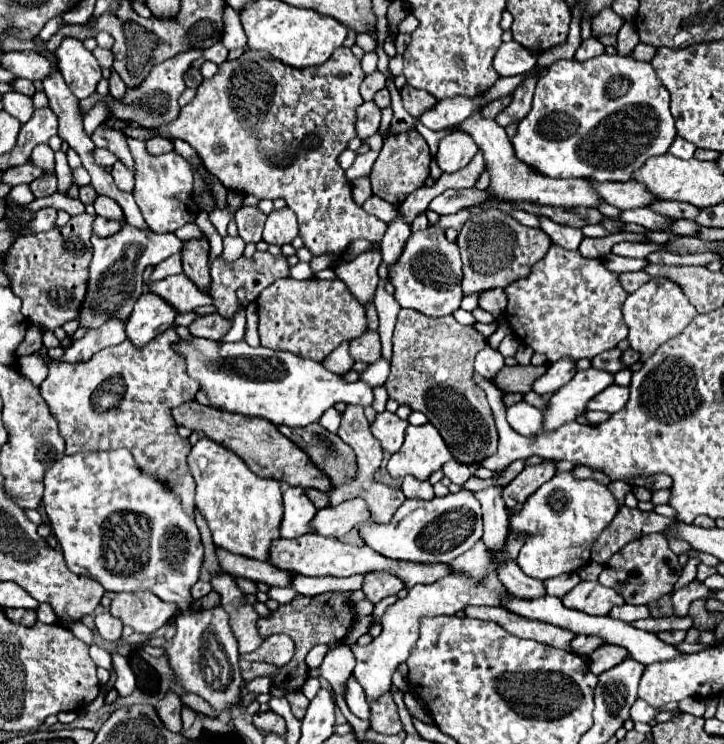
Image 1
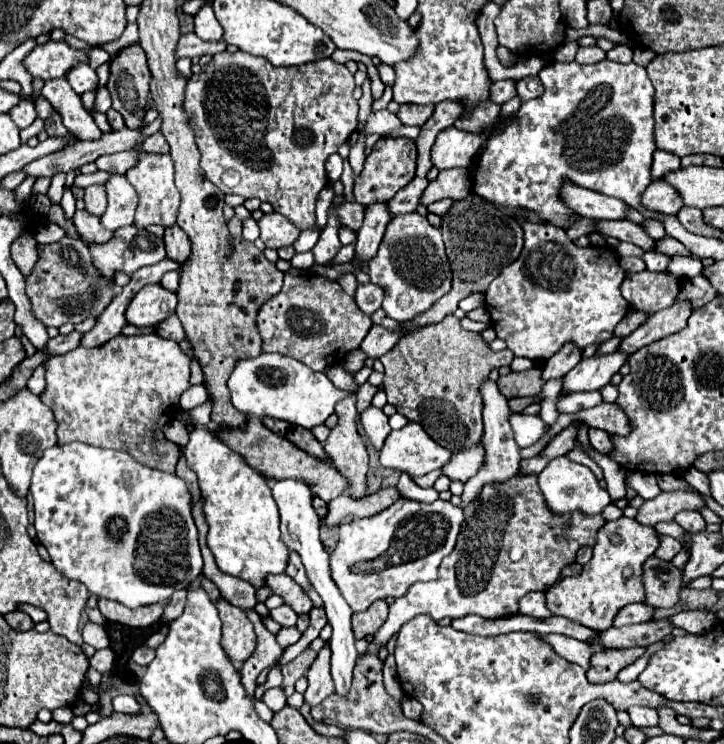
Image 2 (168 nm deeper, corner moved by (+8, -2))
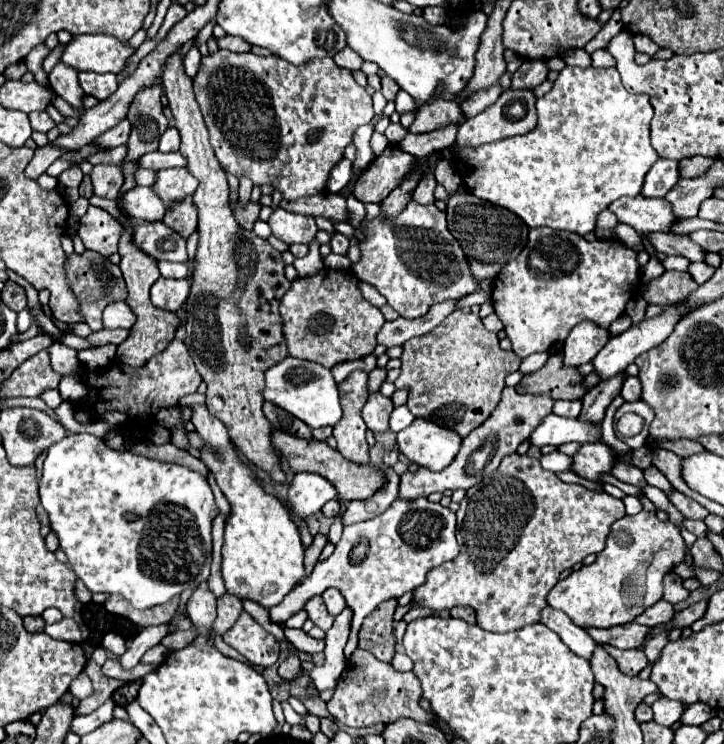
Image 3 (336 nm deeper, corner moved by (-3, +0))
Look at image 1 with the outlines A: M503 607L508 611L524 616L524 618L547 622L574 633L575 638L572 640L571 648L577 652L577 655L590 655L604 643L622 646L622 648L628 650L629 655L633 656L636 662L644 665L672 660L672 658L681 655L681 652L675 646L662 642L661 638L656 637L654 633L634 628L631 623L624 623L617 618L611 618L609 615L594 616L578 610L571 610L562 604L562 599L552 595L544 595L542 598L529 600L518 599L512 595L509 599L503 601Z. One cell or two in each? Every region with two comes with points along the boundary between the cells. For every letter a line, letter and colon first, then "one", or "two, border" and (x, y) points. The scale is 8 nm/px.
A: two, border (575, 635), (596, 635), (605, 642)

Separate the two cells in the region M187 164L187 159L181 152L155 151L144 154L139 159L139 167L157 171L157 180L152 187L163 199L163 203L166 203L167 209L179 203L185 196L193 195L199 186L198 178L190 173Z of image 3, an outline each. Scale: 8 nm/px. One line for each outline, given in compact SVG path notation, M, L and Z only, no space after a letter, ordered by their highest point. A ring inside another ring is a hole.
M155 151L144 154L139 159L138 166L152 171L164 170L164 168L186 168L187 159L181 152L164 153Z
M164 168L157 171L157 180L154 186L155 192L166 208L169 209L175 203L179 203L185 196L193 195L194 190L198 188L199 180L194 174L186 168Z

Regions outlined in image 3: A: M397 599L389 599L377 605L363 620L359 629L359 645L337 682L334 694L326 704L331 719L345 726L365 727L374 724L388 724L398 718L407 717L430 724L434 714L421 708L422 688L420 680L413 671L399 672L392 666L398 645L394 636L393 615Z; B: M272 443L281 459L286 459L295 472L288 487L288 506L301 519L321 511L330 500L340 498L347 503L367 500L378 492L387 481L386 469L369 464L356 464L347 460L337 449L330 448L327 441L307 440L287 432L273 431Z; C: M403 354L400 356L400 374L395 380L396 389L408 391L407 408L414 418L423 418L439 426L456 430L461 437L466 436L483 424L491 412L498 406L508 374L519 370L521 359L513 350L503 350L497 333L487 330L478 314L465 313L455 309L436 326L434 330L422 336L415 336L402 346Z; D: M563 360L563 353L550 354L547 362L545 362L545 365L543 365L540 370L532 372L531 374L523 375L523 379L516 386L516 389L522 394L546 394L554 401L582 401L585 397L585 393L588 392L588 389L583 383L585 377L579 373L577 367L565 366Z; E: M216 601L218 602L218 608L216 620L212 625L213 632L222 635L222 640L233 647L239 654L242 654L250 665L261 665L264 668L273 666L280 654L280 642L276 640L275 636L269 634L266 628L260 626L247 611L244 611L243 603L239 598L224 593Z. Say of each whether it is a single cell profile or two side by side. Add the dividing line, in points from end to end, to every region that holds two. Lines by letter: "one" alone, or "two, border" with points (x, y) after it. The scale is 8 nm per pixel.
A: two, border (358, 647), (372, 653), (381, 661), (391, 663)
B: two, border (296, 473), (298, 471), (314, 471), (322, 475), (336, 489), (339, 497)
C: one
D: one
E: two, border (243, 610), (233, 625), (222, 635)

